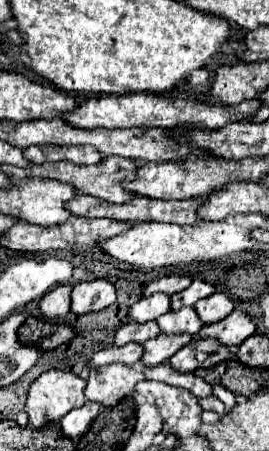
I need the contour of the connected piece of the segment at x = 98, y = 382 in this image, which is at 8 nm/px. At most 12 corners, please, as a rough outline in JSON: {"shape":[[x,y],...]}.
{"shape":[[123,363],[91,369],[87,401],[113,407],[145,381]]}

